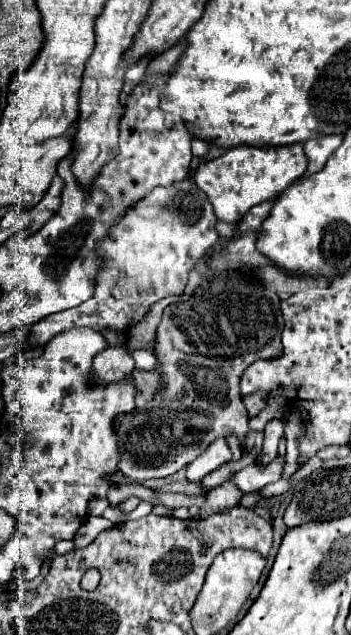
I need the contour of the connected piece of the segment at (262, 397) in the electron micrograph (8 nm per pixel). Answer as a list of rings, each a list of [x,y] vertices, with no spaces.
[[[256,391],[252,395],[246,395],[244,397],[244,405],[246,405],[246,411],[250,417],[256,417],[264,405],[266,405],[266,399],[268,399],[268,393],[266,391]]]

